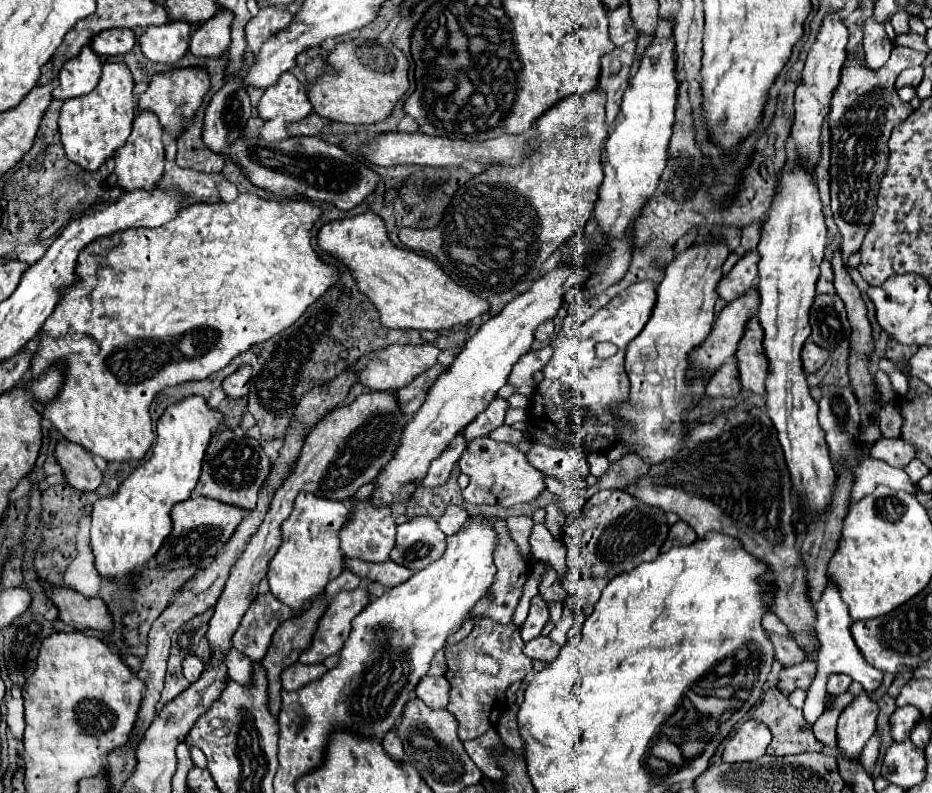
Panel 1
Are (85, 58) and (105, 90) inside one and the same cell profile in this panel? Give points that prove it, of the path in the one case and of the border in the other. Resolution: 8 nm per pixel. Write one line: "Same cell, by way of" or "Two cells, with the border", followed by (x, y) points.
Two cells, with the border (64, 101), (69, 98), (85, 96), (85, 94), (93, 90), (99, 83), (102, 74), (102, 63), (104, 61)

